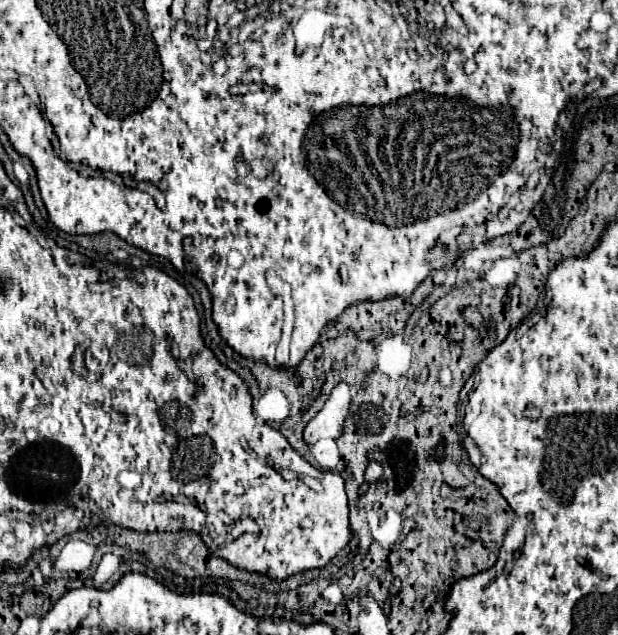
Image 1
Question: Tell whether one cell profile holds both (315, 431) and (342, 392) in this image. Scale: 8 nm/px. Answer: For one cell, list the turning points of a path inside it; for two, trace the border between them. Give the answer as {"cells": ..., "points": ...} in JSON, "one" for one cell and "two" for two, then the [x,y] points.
{"cells":"one","points":[[330,412]]}

